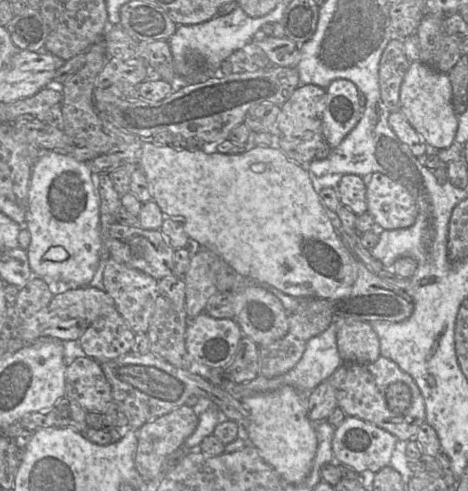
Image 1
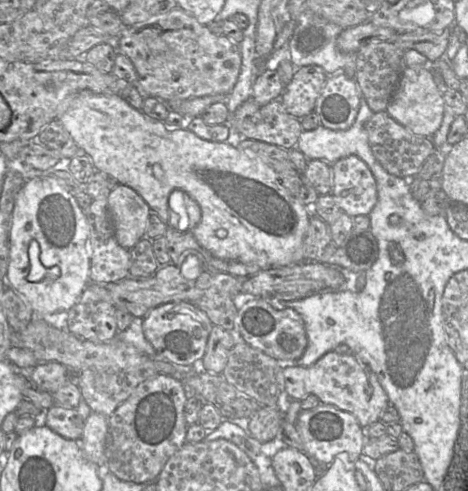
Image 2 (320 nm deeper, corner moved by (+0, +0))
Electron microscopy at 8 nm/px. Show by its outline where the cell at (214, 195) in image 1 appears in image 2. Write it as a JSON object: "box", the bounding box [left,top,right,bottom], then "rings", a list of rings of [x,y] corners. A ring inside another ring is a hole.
{"box":[58,90,310,269],"rings":[[[90,90],[78,92],[71,100],[69,108],[58,120],[70,133],[77,146],[90,156],[96,170],[105,172],[114,177],[120,184],[126,185],[135,190],[148,204],[163,223],[169,224],[169,198],[173,191],[180,190],[197,202],[201,209],[201,219],[199,223],[190,231],[208,253],[222,260],[234,260],[245,264],[255,264],[261,269],[271,269],[283,267],[294,263],[305,262],[303,257],[303,241],[309,226],[310,209],[302,204],[286,187],[281,183],[277,173],[265,164],[259,157],[248,155],[228,142],[212,142],[199,138],[188,129],[168,128],[165,123],[151,119],[142,111],[139,111],[129,105],[120,96],[96,94]]]}

